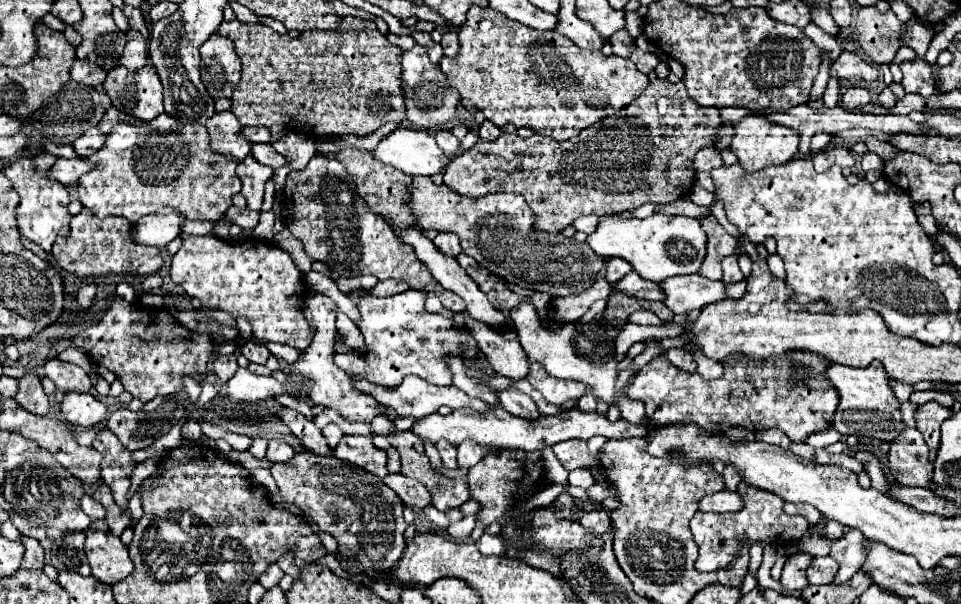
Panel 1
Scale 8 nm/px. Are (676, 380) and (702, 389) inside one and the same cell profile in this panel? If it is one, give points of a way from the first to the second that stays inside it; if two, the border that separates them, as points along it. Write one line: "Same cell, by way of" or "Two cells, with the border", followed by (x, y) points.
Same cell, by way of (689, 384)

